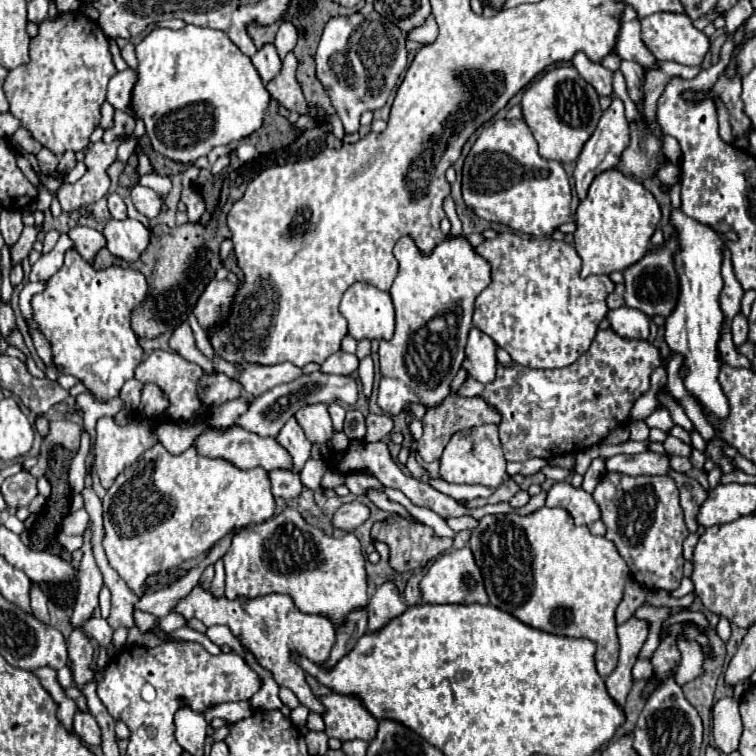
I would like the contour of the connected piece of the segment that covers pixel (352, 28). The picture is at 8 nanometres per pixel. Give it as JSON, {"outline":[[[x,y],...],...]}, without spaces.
{"outline":[[[376,11],[368,15],[330,19],[316,51],[316,77],[324,85],[324,91],[328,93],[334,111],[342,119],[346,133],[358,131],[364,111],[384,107],[406,67],[408,51],[404,33]]]}

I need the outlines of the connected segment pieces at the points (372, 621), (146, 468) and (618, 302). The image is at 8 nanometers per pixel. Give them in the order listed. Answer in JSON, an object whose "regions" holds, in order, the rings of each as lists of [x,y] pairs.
{"regions":[[[[384,583],[376,589],[376,593],[370,597],[368,605],[368,629],[370,633],[380,631],[384,625],[388,625],[394,617],[402,615],[408,609],[404,599],[400,597],[394,583]]],[[[160,443],[148,449],[134,465],[106,491],[104,505],[104,549],[110,567],[128,583],[138,597],[144,595],[144,579],[162,569],[176,567],[188,559],[200,557],[210,551],[230,529],[262,523],[274,515],[274,495],[270,493],[268,471],[262,467],[238,469],[226,459],[210,459],[198,455],[196,447],[188,447],[180,455],[168,453]]],[[[618,283],[616,287],[614,287],[614,291],[606,297],[606,303],[608,303],[608,307],[610,309],[616,309],[616,307],[622,307],[624,305],[624,283]]]]}

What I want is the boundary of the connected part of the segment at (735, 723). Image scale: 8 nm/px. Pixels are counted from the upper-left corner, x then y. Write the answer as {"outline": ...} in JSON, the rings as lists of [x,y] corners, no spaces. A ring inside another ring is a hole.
{"outline":[[[722,697],[712,709],[712,737],[722,753],[732,753],[738,749],[742,735],[742,719],[738,713],[738,701],[732,697]]]}

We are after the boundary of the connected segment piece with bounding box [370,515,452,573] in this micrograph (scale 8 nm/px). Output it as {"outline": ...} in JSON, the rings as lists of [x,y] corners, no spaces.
{"outline":[[[390,515],[384,521],[374,523],[370,529],[370,535],[372,535],[372,539],[382,541],[390,547],[390,567],[398,573],[406,573],[406,571],[412,571],[416,567],[424,567],[430,559],[434,559],[442,551],[448,551],[452,545],[452,539],[442,539],[442,537],[434,535],[434,529],[406,521],[400,515]]]}

